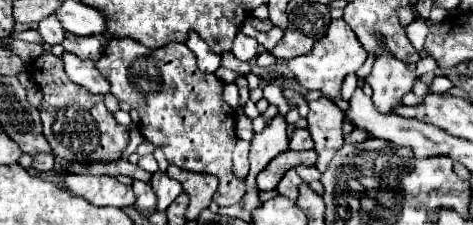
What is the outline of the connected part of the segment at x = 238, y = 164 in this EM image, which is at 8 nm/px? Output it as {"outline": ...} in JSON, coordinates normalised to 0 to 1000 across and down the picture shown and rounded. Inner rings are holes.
{"outline":[[[516,622],[499,631],[490,756],[503,791],[520,791],[520,773],[524,773],[524,667],[529,667],[529,631],[516,631]]]}

